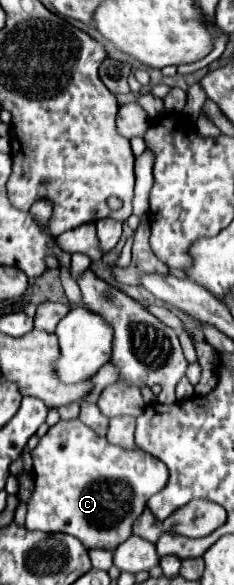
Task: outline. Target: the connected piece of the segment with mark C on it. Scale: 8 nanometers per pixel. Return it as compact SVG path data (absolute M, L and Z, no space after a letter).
M79 420L59 422L47 430L47 434L39 440L35 450L31 450L33 472L35 472L35 492L27 504L27 530L41 532L65 532L83 542L85 548L103 548L115 550L121 542L125 542L131 534L131 526L137 516L147 506L147 500L165 486L169 478L165 464L161 464L155 456L149 456L141 448L125 450L121 446L113 446L107 438L97 436L91 428L81 424Z

